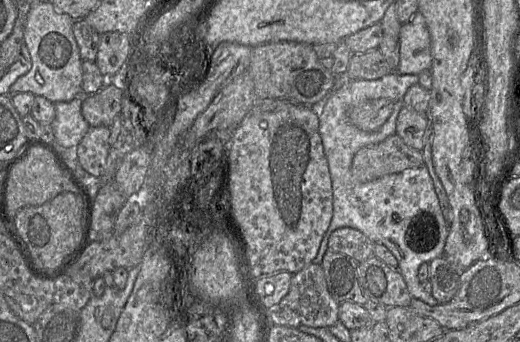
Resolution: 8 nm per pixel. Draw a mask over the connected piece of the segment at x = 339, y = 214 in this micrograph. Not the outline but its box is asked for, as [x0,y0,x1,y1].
[312,72,449,306]

